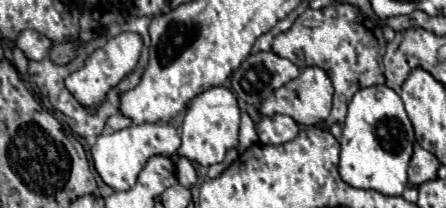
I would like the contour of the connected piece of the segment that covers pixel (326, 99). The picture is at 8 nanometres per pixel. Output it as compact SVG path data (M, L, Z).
M310 66L310 68L304 68L300 72L300 80L298 78L290 80L280 90L276 90L272 96L268 96L262 102L262 114L266 114L266 116L286 114L286 116L294 118L300 124L318 126L318 124L322 124L330 116L332 96L334 96L334 92L332 92L332 80L330 80L330 76L322 68Z

